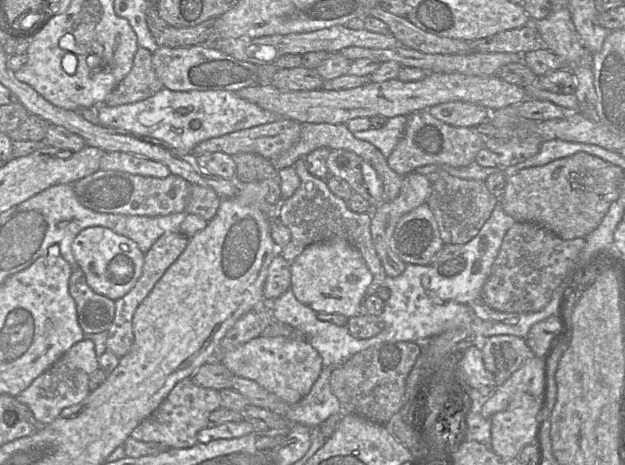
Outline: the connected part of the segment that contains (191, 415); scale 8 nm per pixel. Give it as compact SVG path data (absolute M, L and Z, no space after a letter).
M191 378L179 381L153 413L131 432L138 441L156 442L169 448L190 448L198 443L197 433L207 427L211 412L221 407L220 390L204 388L193 383Z

